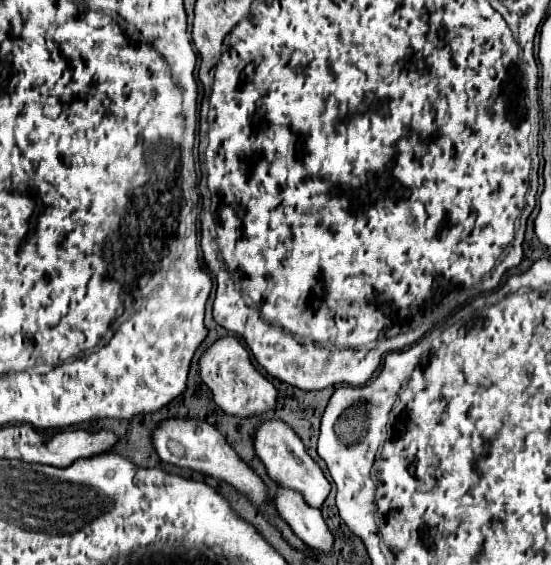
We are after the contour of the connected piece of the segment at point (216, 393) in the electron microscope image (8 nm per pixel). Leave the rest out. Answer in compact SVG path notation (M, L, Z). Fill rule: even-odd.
M219 337L203 351L199 359L199 375L201 381L211 389L215 403L229 415L247 417L255 413L265 413L275 407L277 389L253 367L247 349L235 337Z

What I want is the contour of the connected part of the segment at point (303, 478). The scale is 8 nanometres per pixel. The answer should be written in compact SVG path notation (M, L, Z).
M267 419L267 421L259 423L253 433L253 449L255 449L255 455L263 461L269 477L275 477L275 481L279 481L281 485L303 493L303 497L309 505L313 505L313 507L323 505L323 501L327 499L327 495L331 491L331 485L325 479L319 465L305 451L305 445L299 439L299 435L285 421Z

